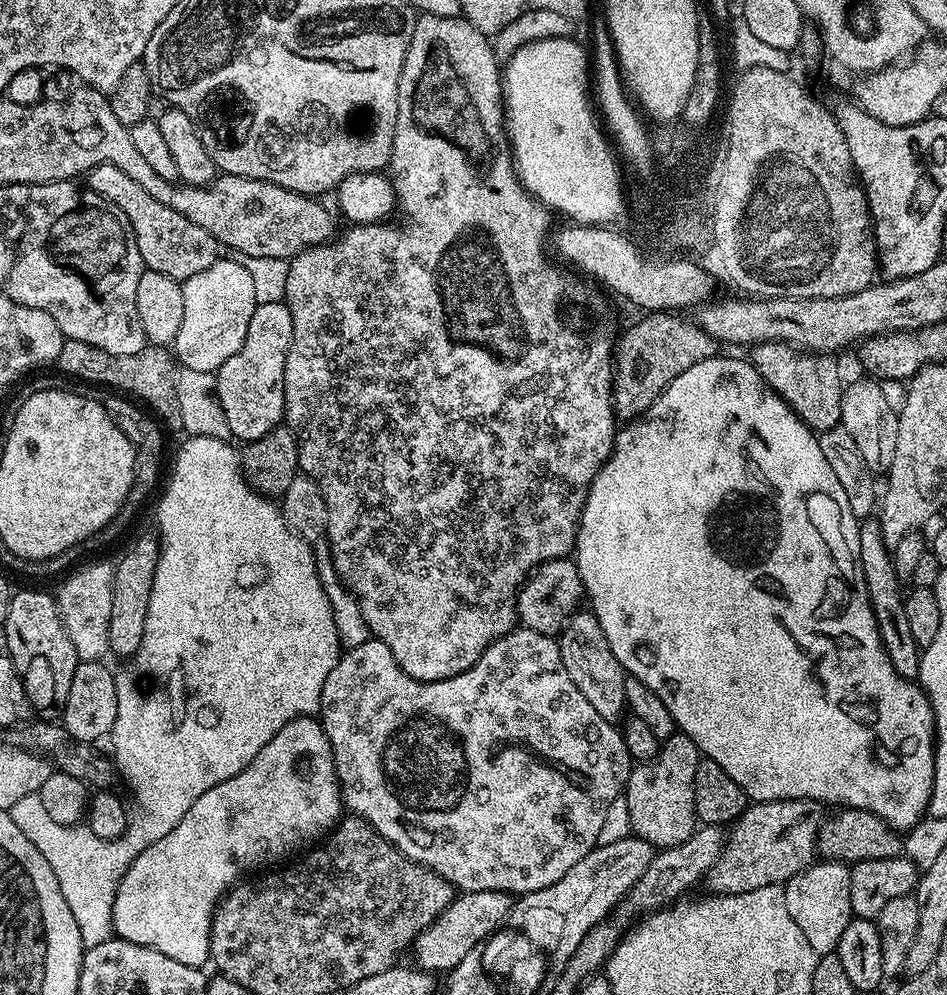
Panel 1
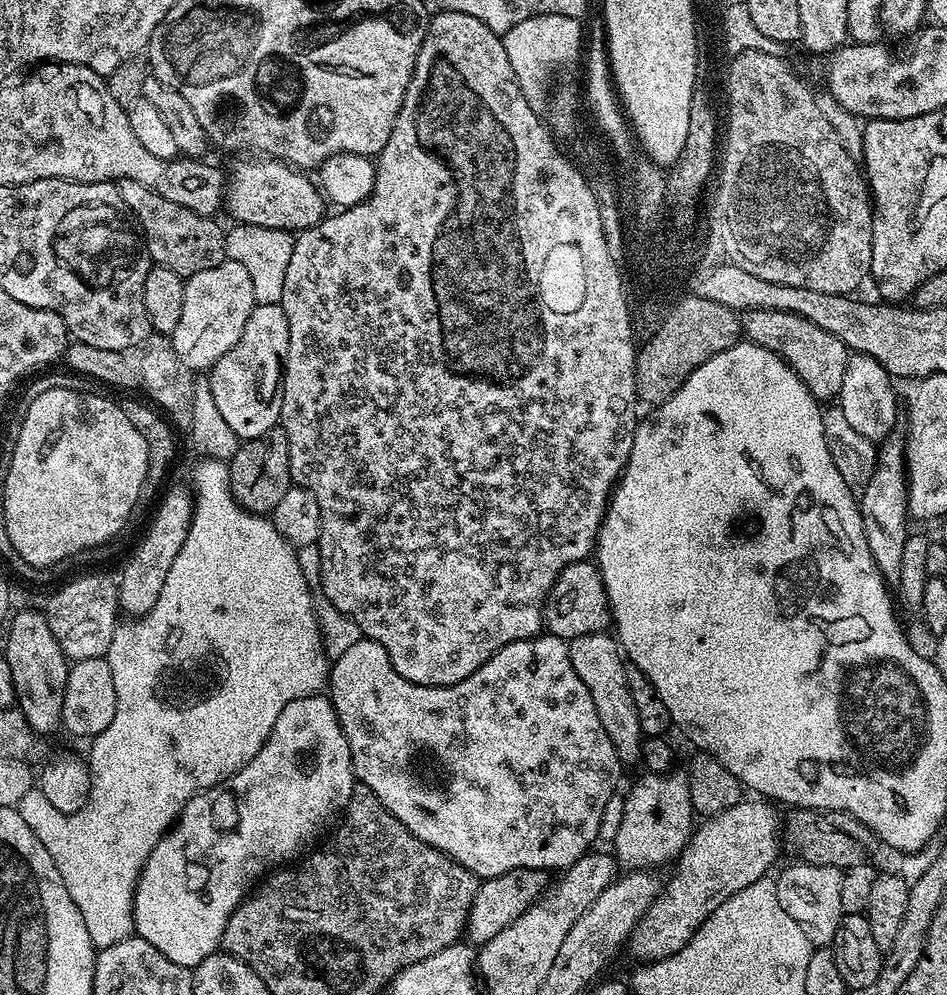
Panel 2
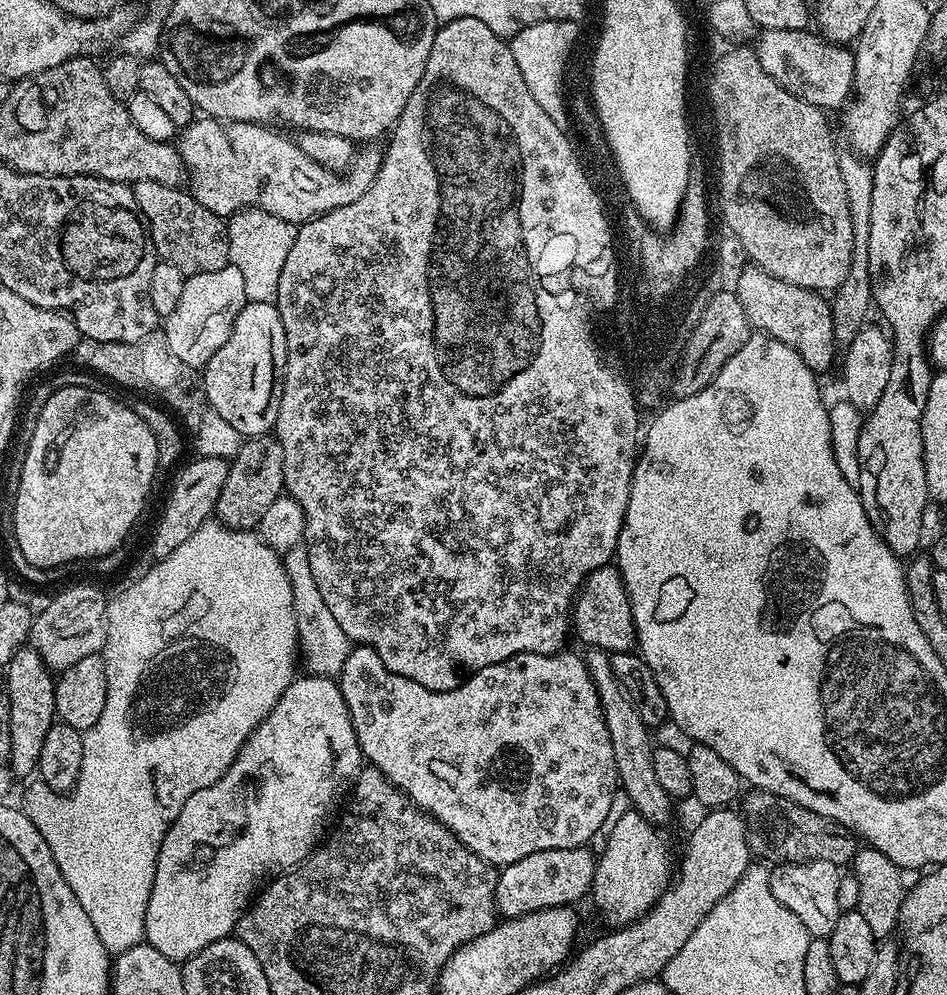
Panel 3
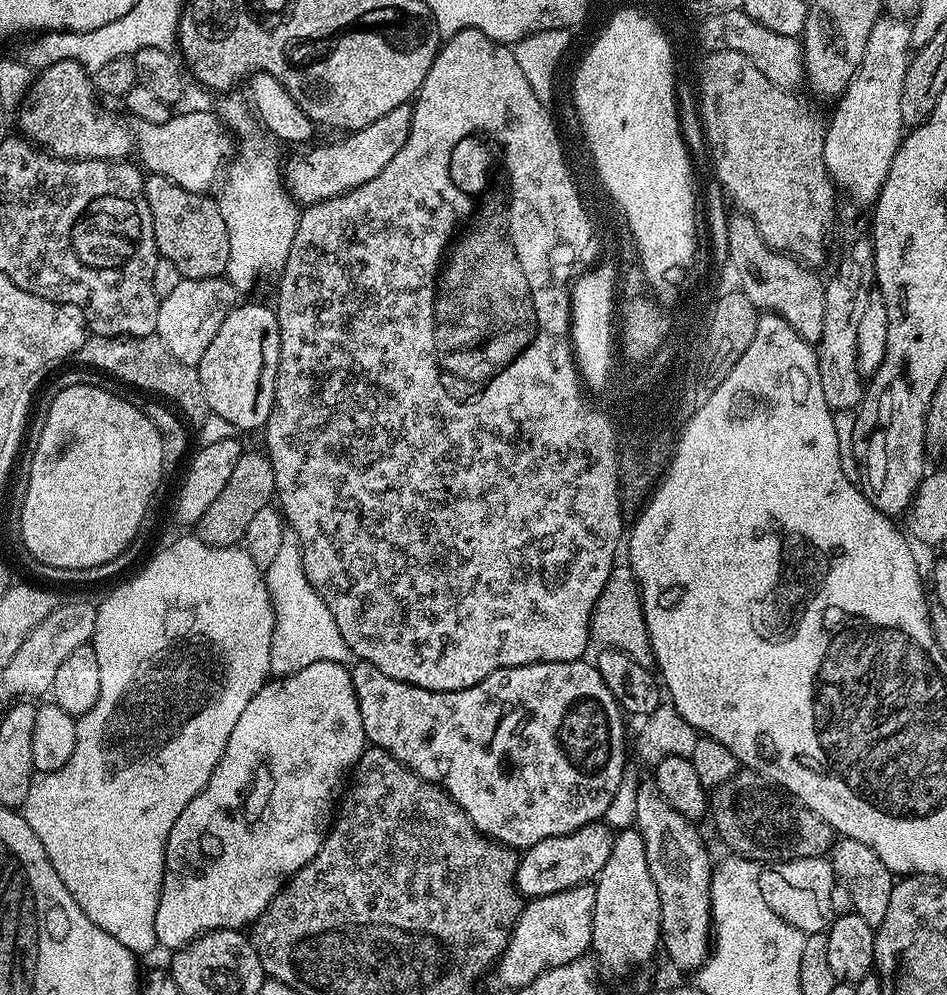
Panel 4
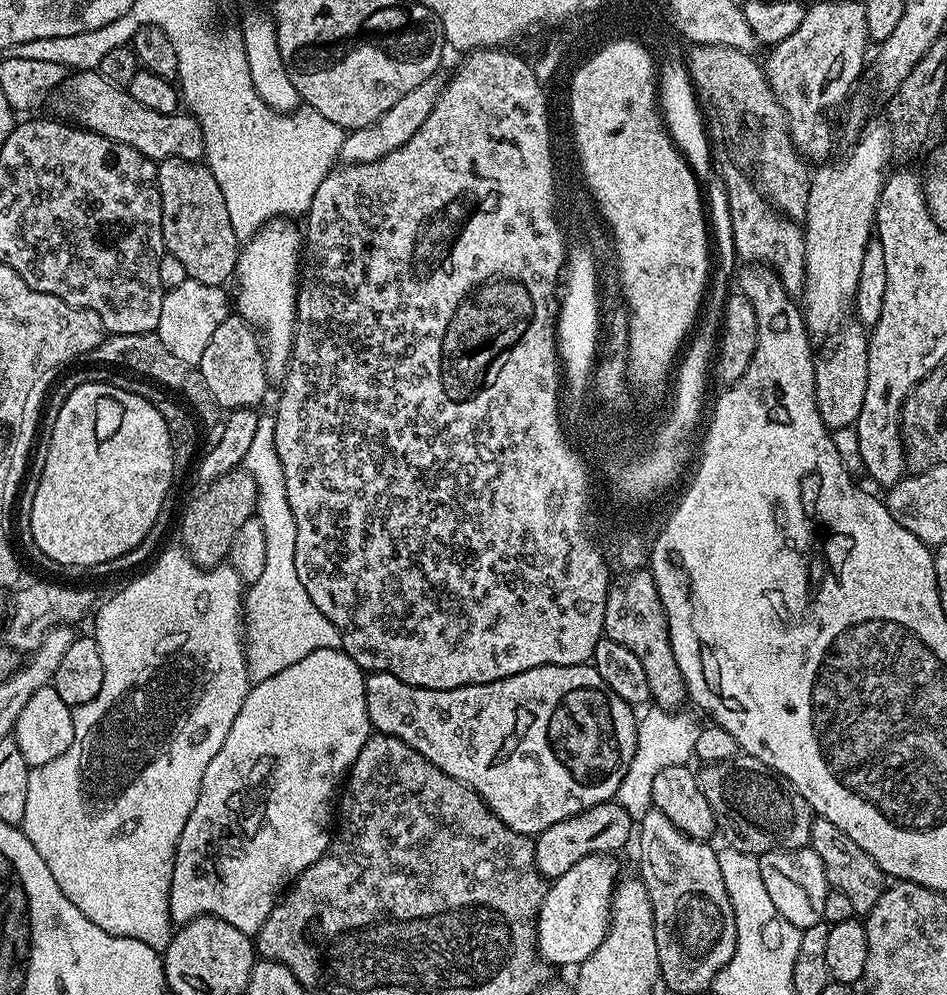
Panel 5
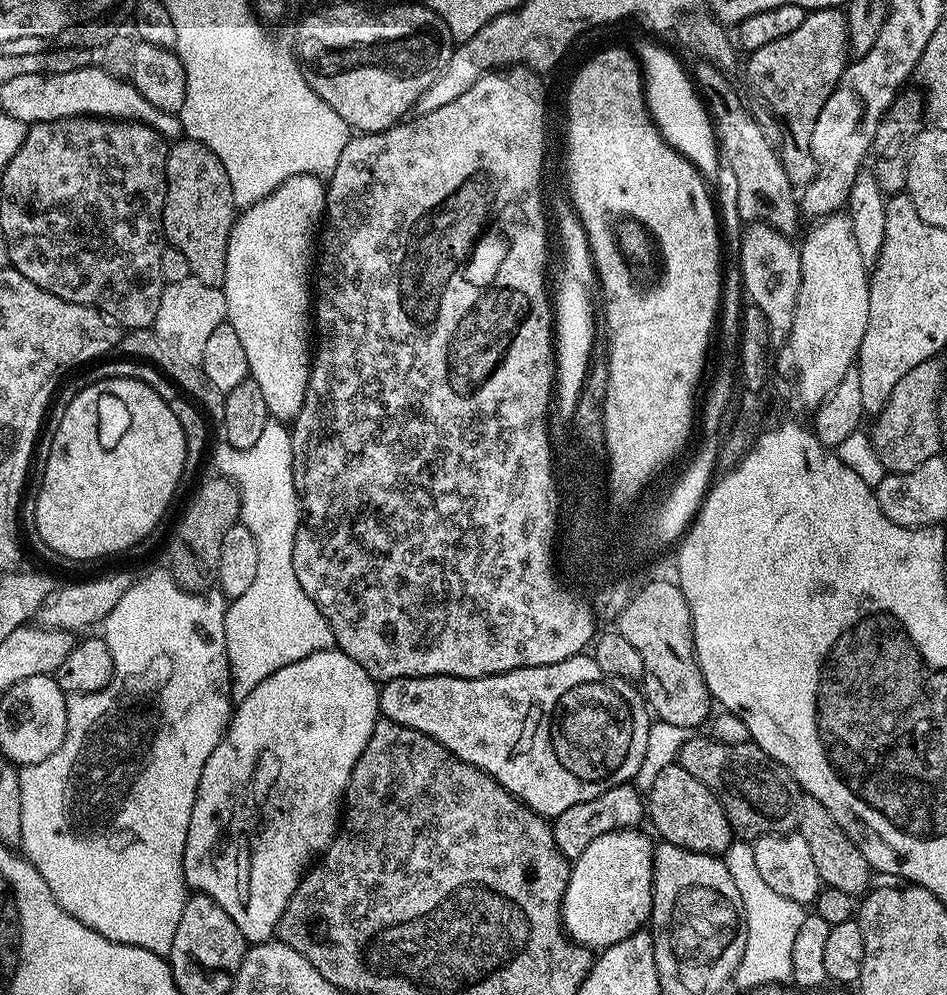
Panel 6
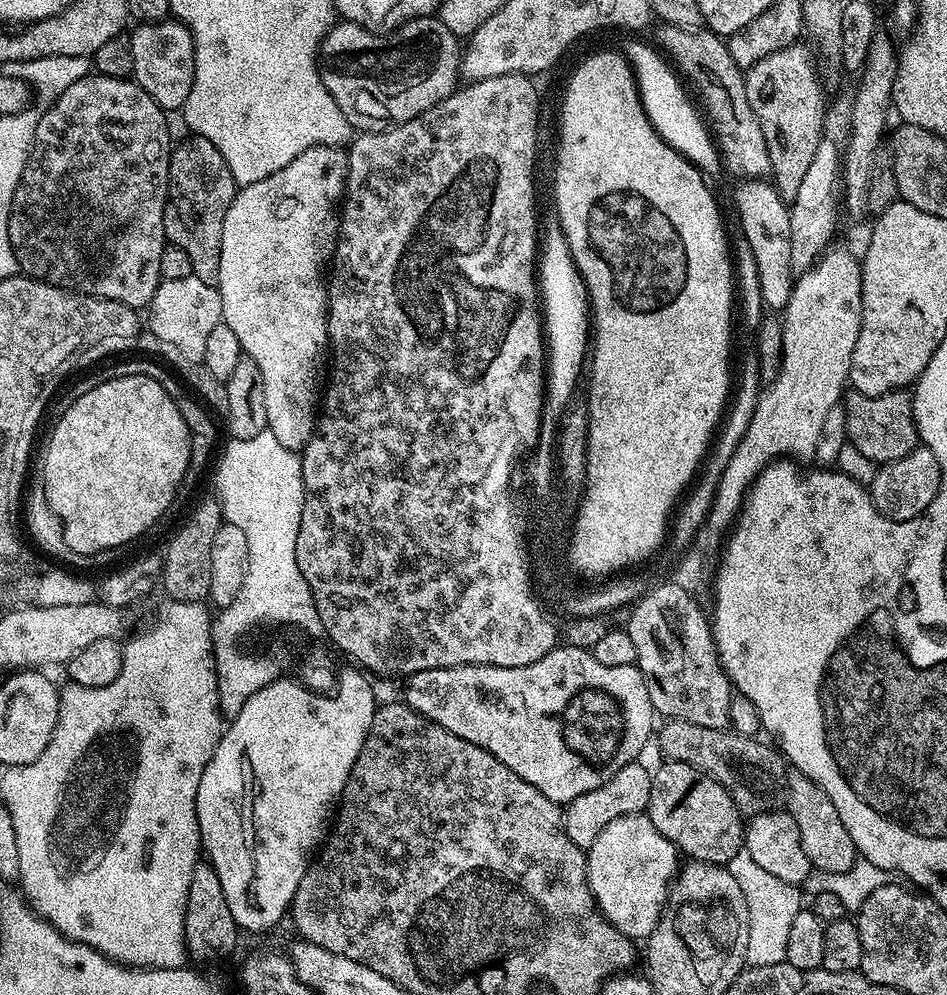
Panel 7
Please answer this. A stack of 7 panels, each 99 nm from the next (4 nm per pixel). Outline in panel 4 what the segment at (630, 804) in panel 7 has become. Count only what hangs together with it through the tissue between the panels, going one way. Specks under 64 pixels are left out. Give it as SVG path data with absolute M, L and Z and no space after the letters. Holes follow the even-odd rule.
M604 822L587 824L570 834L558 834L554 838L542 838L534 846L523 849L516 862L516 890L524 898L549 896L562 890L570 890L579 884L595 881L610 850L614 846L613 829Z

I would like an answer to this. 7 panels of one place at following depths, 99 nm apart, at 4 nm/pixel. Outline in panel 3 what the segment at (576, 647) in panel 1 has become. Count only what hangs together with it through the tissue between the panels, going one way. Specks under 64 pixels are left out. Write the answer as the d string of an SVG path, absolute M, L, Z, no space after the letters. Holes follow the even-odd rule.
M588 648L583 653L583 658L590 678L598 690L598 702L606 718L606 730L610 730L619 787L629 796L631 807L636 812L642 814L651 824L664 826L672 816L674 800L666 790L662 790L658 777L654 775L653 733L646 726L646 722L642 722L642 714L638 714L634 702L630 702L630 694L626 694L622 682L618 682L611 655L600 648Z

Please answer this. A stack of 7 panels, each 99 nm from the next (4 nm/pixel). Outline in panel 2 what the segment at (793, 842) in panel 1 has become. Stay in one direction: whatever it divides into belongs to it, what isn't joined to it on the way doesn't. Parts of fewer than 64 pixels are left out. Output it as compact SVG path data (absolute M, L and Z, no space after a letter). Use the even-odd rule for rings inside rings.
M742 798L730 810L722 810L722 814L709 816L703 821L704 824L695 829L688 845L680 853L678 861L671 869L672 877L663 885L660 897L642 914L642 918L636 924L636 929L628 937L627 951L632 951L636 962L651 962L672 956L678 950L689 947L692 943L692 935L697 932L738 890L746 890L754 882L765 879L776 860L776 855L782 852L782 816L779 816L772 808L773 805L764 798Z

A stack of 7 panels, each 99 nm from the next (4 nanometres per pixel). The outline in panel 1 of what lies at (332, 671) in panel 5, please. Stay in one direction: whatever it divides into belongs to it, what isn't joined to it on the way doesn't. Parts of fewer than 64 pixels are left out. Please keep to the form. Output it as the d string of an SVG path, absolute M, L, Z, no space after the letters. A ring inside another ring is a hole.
M300 716L296 720L286 722L274 734L274 738L270 738L270 742L266 742L266 746L262 746L260 753L243 770L238 774L234 774L234 778L230 778L226 782L222 782L218 786L206 790L206 794L202 794L186 810L186 814L178 822L178 826L174 826L174 830L170 830L170 834L158 838L158 842L146 846L146 850L142 850L136 855L134 862L128 867L126 874L120 879L120 884L116 887L116 897L112 903L113 933L121 940L129 940L138 946L153 948L162 954L166 954L166 958L174 958L178 962L183 962L186 966L200 968L204 966L204 963L207 965L210 960L208 947L210 946L210 930L212 929L214 907L220 902L225 893L243 877L240 875L243 872L250 871L251 868L260 868L263 864L270 863L271 860L280 860L283 856L290 855L291 852L297 851L296 853L299 853L301 851L299 848L303 844L309 843L308 845L311 845L313 842L327 837L328 833L336 827L341 816L342 801L340 799L340 784L336 781L336 767L334 766L334 758L332 757L332 747L324 733L324 725L320 723L319 719L312 716Z

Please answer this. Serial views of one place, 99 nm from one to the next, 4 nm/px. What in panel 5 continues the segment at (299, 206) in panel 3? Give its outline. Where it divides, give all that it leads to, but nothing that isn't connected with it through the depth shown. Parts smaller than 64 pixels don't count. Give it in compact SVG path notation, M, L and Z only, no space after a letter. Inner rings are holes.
M98 70L76 72L60 88L60 108L79 127L97 132L114 142L134 146L146 158L154 161L169 160L204 160L204 139L196 119L190 114L158 114L137 102L125 89L106 82ZM443 71L435 72L433 76L426 78L426 82L421 82L414 86L414 90L402 94L402 98L398 98L398 102L394 102L394 106L390 106L390 110L386 110L386 114L382 114L382 118L375 120L371 126L351 129L342 142L340 160L346 164L365 164L381 160L386 154L406 146L406 142L410 142L410 138L418 134L422 122L430 118L430 110L446 83L444 75Z

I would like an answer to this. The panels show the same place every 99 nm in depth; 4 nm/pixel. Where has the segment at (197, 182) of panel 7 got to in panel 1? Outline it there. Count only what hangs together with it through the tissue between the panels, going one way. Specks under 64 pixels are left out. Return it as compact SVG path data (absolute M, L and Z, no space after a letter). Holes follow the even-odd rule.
M99 164L86 174L86 187L102 198L109 200L126 218L130 218L130 226L134 234L134 242L138 242L138 254L142 254L142 262L149 272L166 274L181 282L189 280L194 274L202 274L221 255L221 245L210 234L210 230L202 230L202 226L194 226L190 218L178 214L170 206L158 202L158 198L150 198L130 174L118 170L113 164Z

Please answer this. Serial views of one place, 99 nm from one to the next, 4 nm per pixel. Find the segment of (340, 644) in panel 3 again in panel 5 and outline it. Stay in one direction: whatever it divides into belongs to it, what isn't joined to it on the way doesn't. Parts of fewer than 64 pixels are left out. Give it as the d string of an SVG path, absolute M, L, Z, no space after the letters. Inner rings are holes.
M261 415L254 443L242 465L258 486L254 514L262 522L262 530L266 533L266 570L262 570L258 582L247 589L242 617L244 654L248 658L248 678L252 684L274 678L274 674L286 670L286 666L294 666L294 662L302 662L302 658L306 658L306 654L314 654L314 650L340 648L340 635L334 622L330 622L330 618L326 618L326 614L310 602L310 594L306 594L298 579L298 570L294 570L296 523L286 498L282 462L278 462L278 450L274 450L275 421L275 415Z

